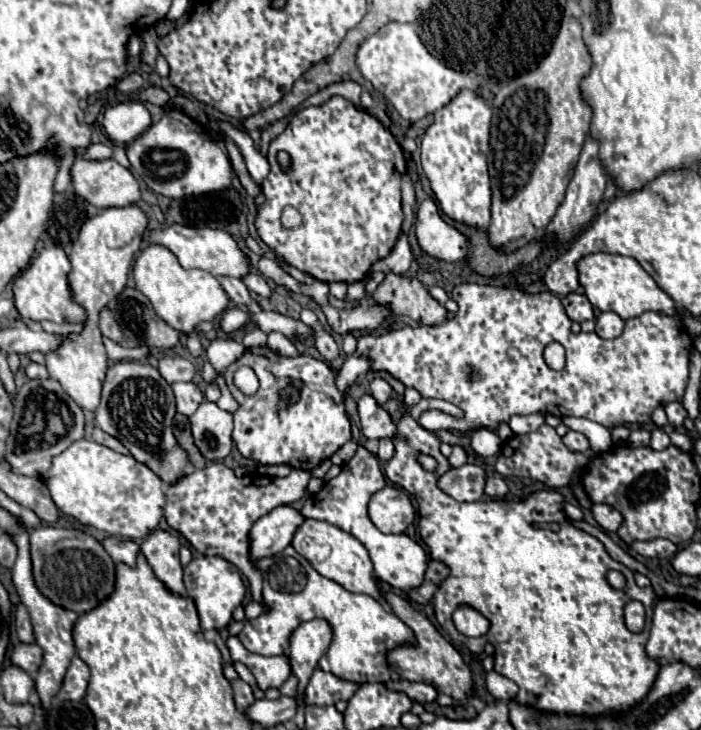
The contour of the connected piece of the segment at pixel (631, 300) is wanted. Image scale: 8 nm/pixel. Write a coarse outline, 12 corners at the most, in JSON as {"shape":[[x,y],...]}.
{"shape":[[590,253],[578,281],[592,307],[622,319],[676,315],[632,257]]}

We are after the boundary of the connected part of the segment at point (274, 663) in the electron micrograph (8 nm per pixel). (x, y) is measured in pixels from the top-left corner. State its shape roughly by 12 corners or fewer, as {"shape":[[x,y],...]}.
{"shape":[[228,637],[232,659],[244,663],[262,691],[278,689],[292,673],[284,655],[254,655]]}

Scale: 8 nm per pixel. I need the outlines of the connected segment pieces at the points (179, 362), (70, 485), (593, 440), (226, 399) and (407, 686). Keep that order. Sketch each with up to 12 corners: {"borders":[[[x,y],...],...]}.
{"borders":[[[162,357],[160,375],[168,381],[192,381],[196,369],[184,357]],[[90,439],[44,475],[56,507],[126,539],[150,535],[164,481]],[[564,417],[562,423],[584,433],[594,453],[612,447],[610,429],[584,417]],[[222,375],[218,385],[222,397],[218,399],[218,407],[230,413],[236,413],[240,405],[230,395]],[[398,679],[390,689],[404,691],[412,701],[432,703],[438,691],[428,683]]]}

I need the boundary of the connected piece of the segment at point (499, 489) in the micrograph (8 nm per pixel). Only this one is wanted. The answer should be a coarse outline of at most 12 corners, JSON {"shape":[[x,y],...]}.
{"shape":[[500,477],[486,481],[486,495],[492,499],[504,499],[508,485]]}

